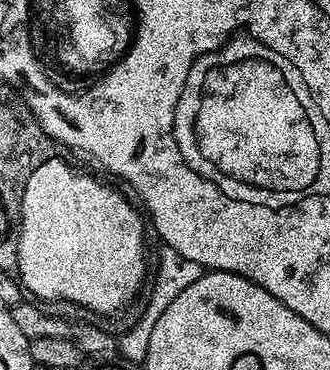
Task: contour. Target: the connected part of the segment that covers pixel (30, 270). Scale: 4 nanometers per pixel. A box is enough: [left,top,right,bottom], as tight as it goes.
[16,156,146,314]

